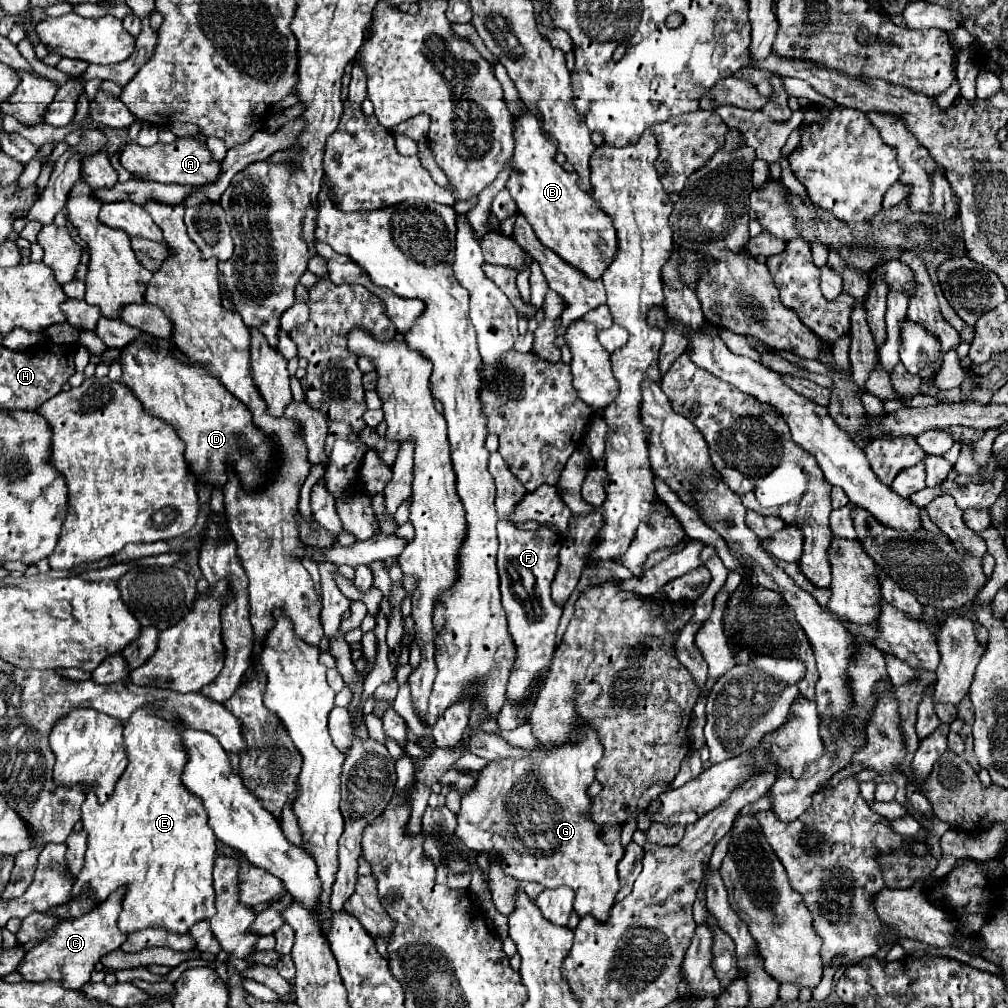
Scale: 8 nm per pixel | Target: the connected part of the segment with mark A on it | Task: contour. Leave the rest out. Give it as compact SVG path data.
M183 137L175 139L169 145L155 143L153 147L141 147L137 143L127 145L125 151L121 153L121 165L133 173L141 175L143 179L157 181L157 183L179 183L179 185L189 185L189 187L205 187L217 181L221 175L221 161L215 161L213 155L209 153L205 143L199 143L193 137Z

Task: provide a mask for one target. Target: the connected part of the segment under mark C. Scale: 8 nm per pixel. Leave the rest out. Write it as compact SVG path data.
M111 895L97 911L89 911L77 919L63 921L57 925L57 929L43 939L39 945L29 949L23 957L23 961L17 967L17 973L21 973L23 981L31 983L43 983L43 981L59 981L65 989L81 989L85 983L89 983L91 971L99 963L99 959L119 949L125 935L117 931L117 915L121 913L121 895Z

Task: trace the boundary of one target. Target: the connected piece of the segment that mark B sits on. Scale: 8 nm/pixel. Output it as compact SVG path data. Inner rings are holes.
M525 115L525 119L513 123L513 127L515 153L507 189L511 191L519 213L529 221L537 239L545 247L553 249L565 263L579 269L589 279L601 279L617 255L617 235L609 215L597 207L591 193L579 189L577 173L567 173L553 161L557 147L553 147L553 139L545 137L541 131L537 115Z

